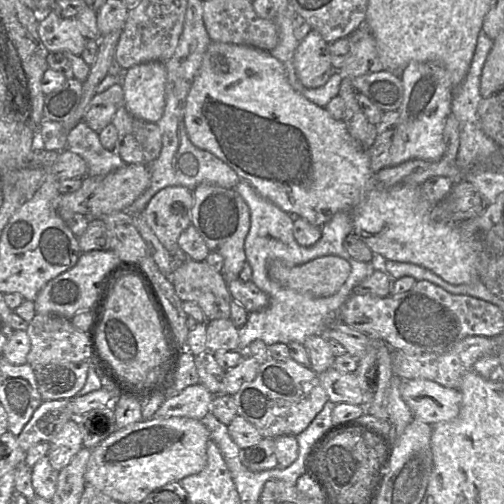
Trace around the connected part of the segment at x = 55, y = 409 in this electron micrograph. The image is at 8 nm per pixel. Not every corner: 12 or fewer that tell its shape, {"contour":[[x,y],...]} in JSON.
{"contour":[[71,399],[44,401],[17,436],[50,445],[72,418]]}

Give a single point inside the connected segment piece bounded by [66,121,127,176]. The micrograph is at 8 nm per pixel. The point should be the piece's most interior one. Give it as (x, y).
(82, 140)

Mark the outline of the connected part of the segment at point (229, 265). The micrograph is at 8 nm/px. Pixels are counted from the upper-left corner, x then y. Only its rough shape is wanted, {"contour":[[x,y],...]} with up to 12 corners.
{"contour":[[200,184],[191,224],[223,257],[227,283],[247,263],[250,209],[234,188]]}

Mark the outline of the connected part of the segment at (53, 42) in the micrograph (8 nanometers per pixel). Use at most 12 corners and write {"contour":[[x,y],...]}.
{"contour":[[40,14],[50,53],[81,55],[87,41],[74,18]]}

